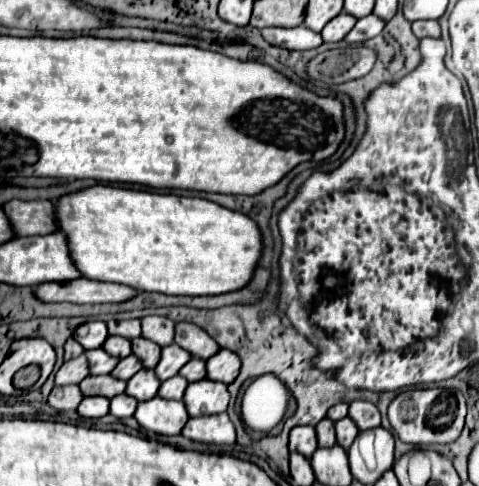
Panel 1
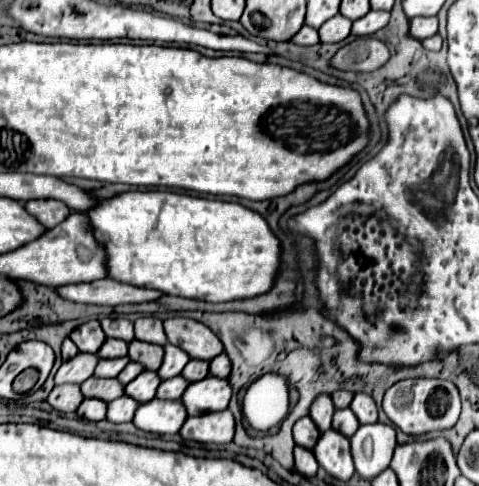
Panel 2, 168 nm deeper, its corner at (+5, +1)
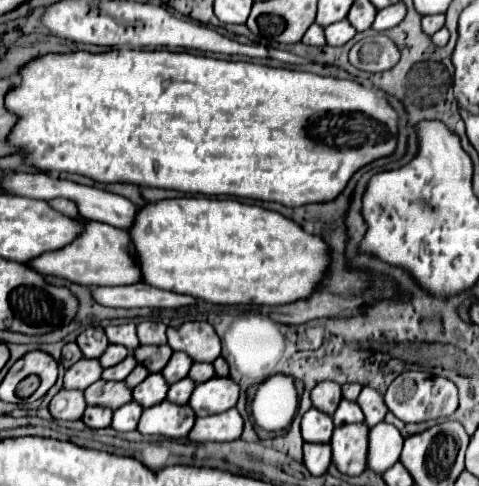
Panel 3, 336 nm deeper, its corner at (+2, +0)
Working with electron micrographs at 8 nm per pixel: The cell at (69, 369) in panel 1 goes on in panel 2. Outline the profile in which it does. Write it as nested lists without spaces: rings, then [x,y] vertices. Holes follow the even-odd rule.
[[[79,353],[77,357],[65,361],[59,367],[59,371],[55,375],[55,383],[57,385],[63,385],[63,383],[77,383],[77,385],[81,385],[83,381],[87,381],[89,377],[93,377],[97,361],[99,361],[97,355]]]

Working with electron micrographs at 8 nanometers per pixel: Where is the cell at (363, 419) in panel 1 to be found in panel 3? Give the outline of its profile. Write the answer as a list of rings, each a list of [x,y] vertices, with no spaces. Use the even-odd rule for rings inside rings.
[[[362,388],[362,392],[360,392],[356,402],[358,402],[358,406],[364,412],[364,418],[366,418],[364,422],[366,422],[368,428],[372,428],[374,424],[382,422],[384,414],[388,412],[388,408],[384,404],[384,398],[376,390],[372,390],[372,388]]]

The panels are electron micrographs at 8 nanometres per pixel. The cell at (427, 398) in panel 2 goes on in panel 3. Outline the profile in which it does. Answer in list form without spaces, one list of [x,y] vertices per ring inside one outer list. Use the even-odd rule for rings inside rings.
[[[402,372],[400,378],[396,378],[388,386],[388,392],[384,394],[384,402],[396,418],[400,418],[406,424],[416,424],[436,418],[450,418],[458,406],[458,390],[454,382],[450,382],[448,378],[430,376],[426,372]]]

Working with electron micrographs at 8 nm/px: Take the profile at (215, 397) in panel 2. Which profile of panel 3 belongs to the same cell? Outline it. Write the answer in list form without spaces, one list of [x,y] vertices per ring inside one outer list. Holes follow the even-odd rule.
[[[214,376],[208,382],[196,384],[188,404],[192,406],[196,416],[220,414],[220,412],[234,408],[236,400],[238,400],[238,392],[240,392],[240,388],[234,380]]]

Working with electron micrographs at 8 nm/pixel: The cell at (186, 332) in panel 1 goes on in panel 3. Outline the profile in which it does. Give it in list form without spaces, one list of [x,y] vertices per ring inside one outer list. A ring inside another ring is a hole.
[[[184,322],[178,328],[168,328],[168,344],[172,350],[186,352],[194,362],[214,362],[220,356],[220,338],[208,322]]]

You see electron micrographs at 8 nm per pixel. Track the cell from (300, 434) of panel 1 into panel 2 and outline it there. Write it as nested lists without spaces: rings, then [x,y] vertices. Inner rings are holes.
[[[301,417],[293,427],[293,437],[295,437],[297,445],[301,445],[305,449],[313,449],[317,445],[321,433],[311,417]]]

